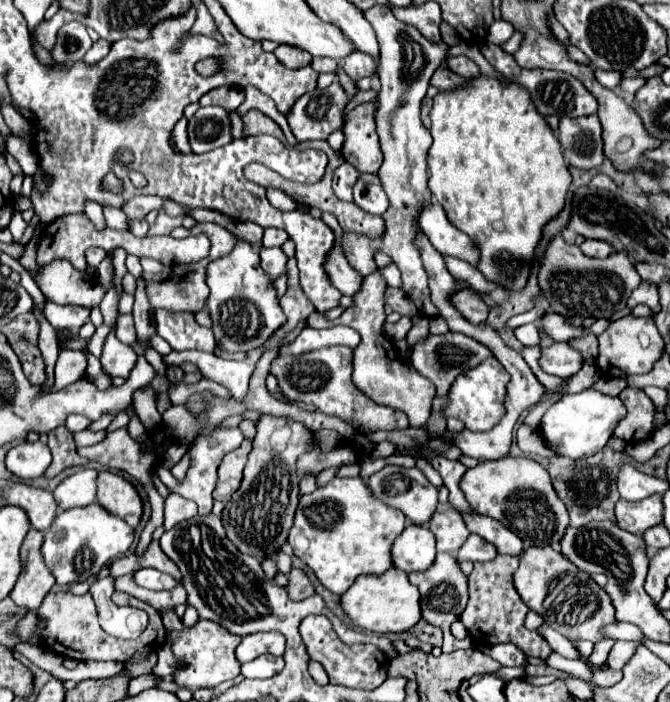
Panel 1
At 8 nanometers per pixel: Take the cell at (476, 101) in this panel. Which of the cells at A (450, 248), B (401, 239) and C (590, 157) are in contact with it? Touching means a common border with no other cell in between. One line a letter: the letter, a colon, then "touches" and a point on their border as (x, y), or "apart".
A: touches (459, 229)
B: touches (427, 165)
C: touches (561, 150)

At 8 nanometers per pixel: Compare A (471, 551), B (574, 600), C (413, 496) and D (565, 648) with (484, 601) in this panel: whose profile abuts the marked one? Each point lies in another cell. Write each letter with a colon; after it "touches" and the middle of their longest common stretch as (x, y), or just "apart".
A: touches (486, 561)
B: touches (514, 586)
C: apart
D: touches (546, 640)

